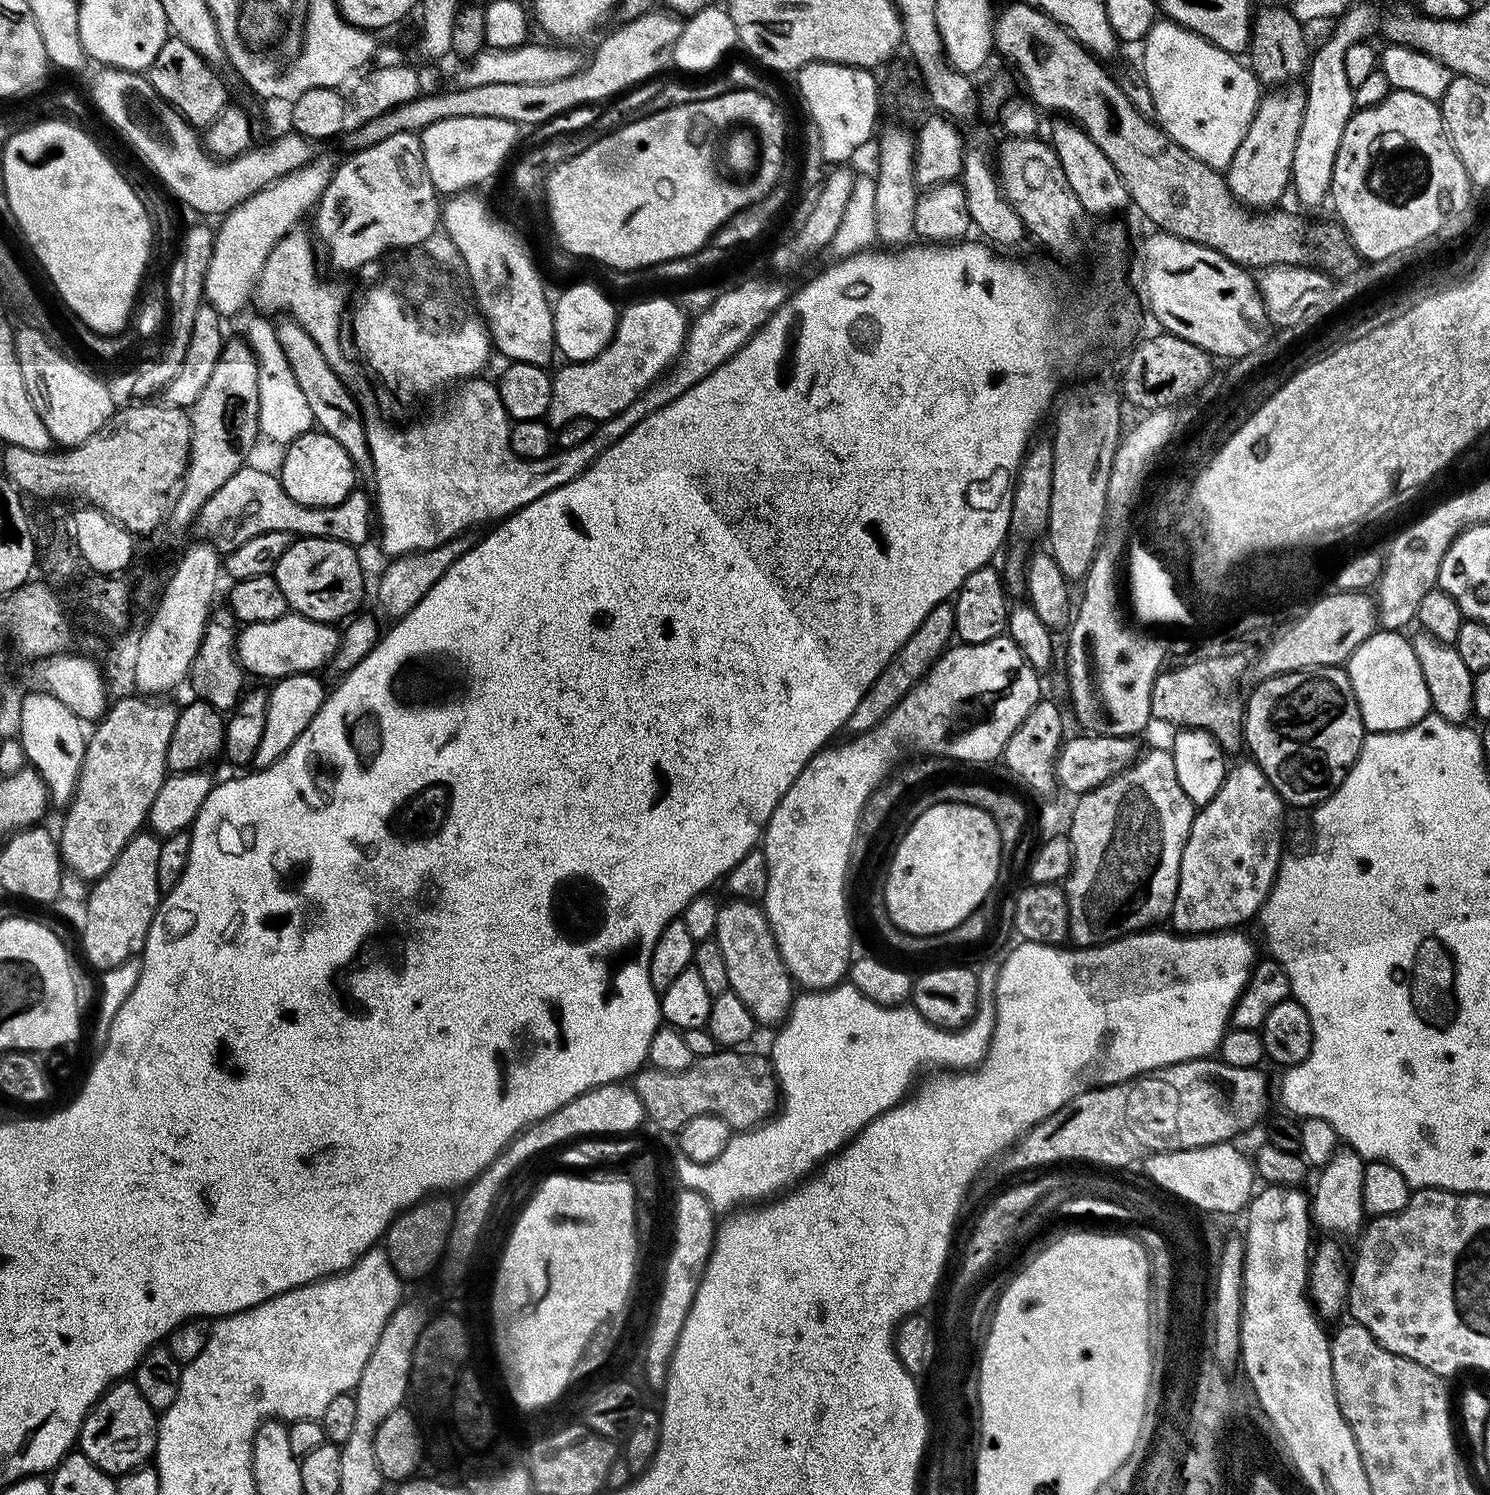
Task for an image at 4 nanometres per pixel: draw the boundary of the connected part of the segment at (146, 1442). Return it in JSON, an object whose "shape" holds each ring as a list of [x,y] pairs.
{"shape":[[[128,1378],[117,1380],[100,1395],[100,1401],[86,1414],[80,1427],[78,1450],[86,1454],[86,1458],[90,1458],[94,1466],[98,1466],[98,1470],[108,1473],[113,1478],[123,1476],[125,1472],[132,1472],[138,1467],[147,1465],[155,1457],[157,1427],[158,1414],[150,1406],[150,1402],[142,1398],[136,1383]]]}

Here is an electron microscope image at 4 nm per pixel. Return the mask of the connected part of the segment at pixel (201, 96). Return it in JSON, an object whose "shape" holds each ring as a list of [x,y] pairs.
{"shape":[[[169,38],[164,41],[158,58],[146,70],[148,81],[168,104],[171,104],[189,124],[197,129],[207,129],[218,118],[218,114],[229,103],[228,92],[220,81],[215,67],[202,59],[186,42]]]}

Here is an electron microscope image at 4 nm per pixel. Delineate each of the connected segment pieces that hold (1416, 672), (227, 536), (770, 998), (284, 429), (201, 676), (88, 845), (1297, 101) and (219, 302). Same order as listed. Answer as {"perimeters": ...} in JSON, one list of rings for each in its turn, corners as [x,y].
{"perimeters":[[[[1396,630],[1373,632],[1346,661],[1346,671],[1369,733],[1406,730],[1429,715],[1432,703],[1426,690],[1426,678],[1422,678],[1422,666],[1418,666],[1418,658],[1414,658],[1407,635],[1404,637]]],[[[247,466],[239,468],[218,490],[214,490],[211,498],[204,503],[198,517],[200,532],[205,541],[217,552],[232,552],[242,542],[250,542],[250,538],[258,538],[258,534],[285,532],[293,538],[313,536],[328,538],[353,546],[361,546],[374,532],[374,504],[361,490],[354,490],[341,504],[315,508],[302,506],[302,502],[294,502],[290,494],[282,486],[279,476],[264,474]]],[[[739,898],[729,899],[729,904],[726,902],[720,904],[718,910],[718,926],[716,927],[716,935],[714,937],[716,941],[716,952],[724,961],[726,961],[726,978],[728,979],[728,987],[734,994],[738,994],[738,998],[742,998],[742,1002],[746,1002],[746,1010],[750,1010],[750,1014],[755,1018],[757,1025],[764,1026],[764,1024],[773,1024],[773,1026],[779,1025],[781,1021],[787,1017],[790,1009],[792,1009],[792,1002],[794,999],[794,981],[791,974],[788,972],[788,967],[782,962],[780,957],[780,951],[776,945],[776,939],[772,933],[772,927],[770,922],[766,918],[763,907],[759,903],[750,900],[741,900]]],[[[255,314],[246,324],[245,339],[252,348],[258,362],[258,394],[259,394],[259,426],[263,437],[286,446],[313,429],[315,420],[303,397],[302,390],[298,387],[297,378],[289,368],[286,354],[278,343],[275,325],[267,317]]],[[[227,606],[213,607],[208,614],[208,625],[202,634],[202,642],[198,646],[198,654],[194,654],[190,685],[192,696],[197,700],[214,706],[222,714],[231,713],[242,697],[245,689],[246,673],[236,656],[236,634],[238,621]]],[[[131,694],[132,696],[124,696],[121,700],[113,699],[110,707],[104,713],[102,719],[95,725],[96,728],[91,729],[90,735],[87,737],[84,745],[84,761],[80,767],[80,777],[76,779],[76,792],[66,805],[68,813],[64,816],[64,825],[58,831],[58,843],[60,845],[60,859],[66,865],[67,871],[73,877],[79,878],[84,882],[95,882],[102,878],[102,874],[106,874],[106,870],[110,870],[110,866],[114,866],[114,862],[118,858],[118,854],[122,854],[122,850],[126,846],[126,842],[130,842],[130,838],[134,838],[136,833],[145,827],[148,811],[150,806],[154,806],[154,798],[158,798],[158,790],[162,790],[162,782],[168,772],[168,763],[166,762],[166,746],[170,746],[170,734],[174,734],[174,722],[176,721],[177,705],[172,705],[168,698],[149,698],[143,694]]],[[[1272,90],[1269,94],[1261,95],[1260,104],[1256,107],[1254,118],[1250,122],[1250,126],[1246,130],[1246,138],[1242,138],[1242,146],[1238,146],[1238,150],[1234,150],[1234,158],[1229,162],[1226,169],[1226,179],[1228,181],[1228,188],[1232,191],[1232,196],[1235,200],[1239,200],[1245,208],[1249,210],[1268,210],[1276,204],[1284,196],[1284,191],[1289,191],[1292,183],[1292,163],[1294,162],[1294,146],[1298,146],[1298,130],[1302,130],[1302,114],[1304,113],[1304,93],[1297,90],[1297,92],[1280,92],[1284,90]]],[[[314,158],[306,166],[255,192],[219,221],[210,266],[206,270],[204,300],[221,317],[228,318],[242,311],[244,303],[253,299],[256,281],[260,279],[274,246],[320,203],[320,195],[326,190],[333,171],[333,161]]]]}

